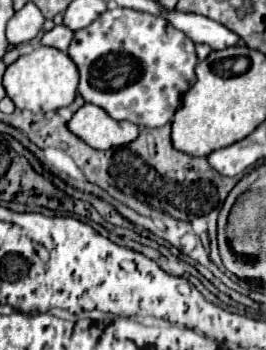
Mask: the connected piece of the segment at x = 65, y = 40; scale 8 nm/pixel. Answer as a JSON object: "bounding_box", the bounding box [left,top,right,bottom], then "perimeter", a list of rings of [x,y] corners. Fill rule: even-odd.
{"bounding_box":[41,25,73,51],"perimeter":[[[57,25],[53,31],[45,33],[43,39],[41,39],[43,45],[49,45],[49,47],[55,47],[55,49],[61,49],[61,51],[67,51],[71,41],[73,41],[73,31],[65,25]]]}

